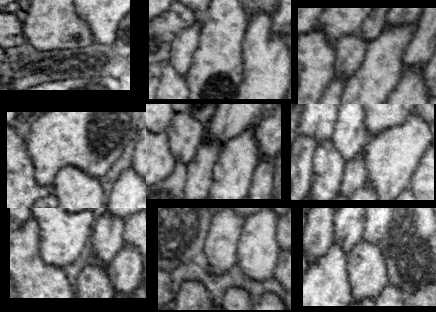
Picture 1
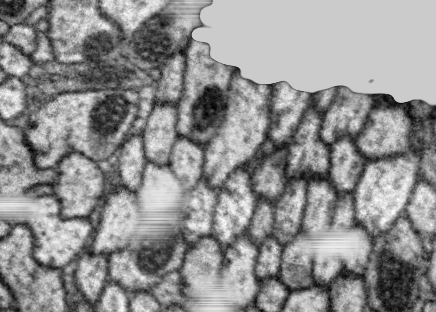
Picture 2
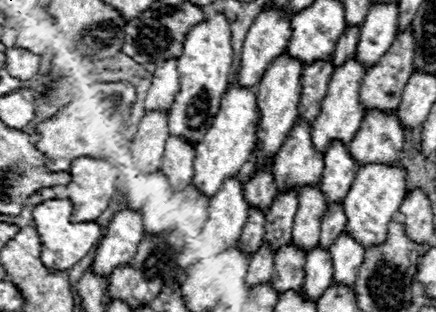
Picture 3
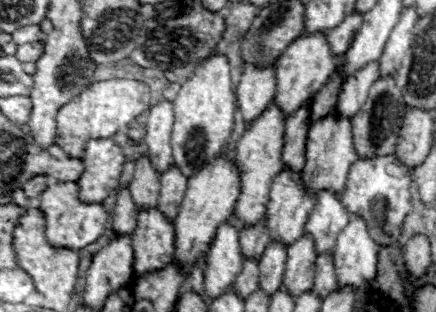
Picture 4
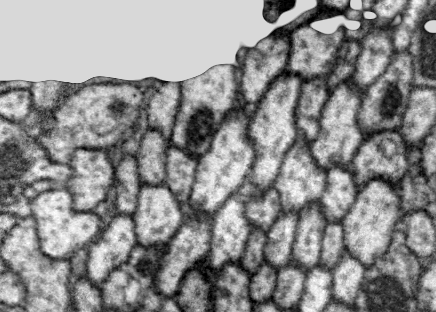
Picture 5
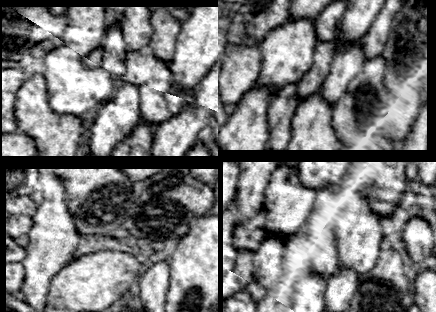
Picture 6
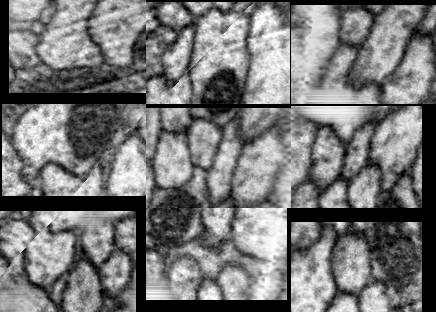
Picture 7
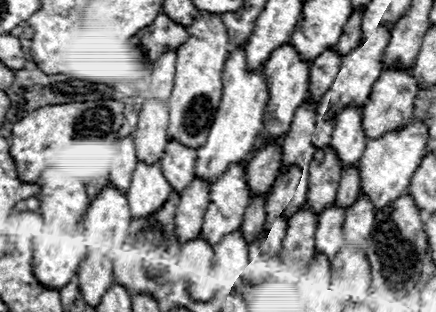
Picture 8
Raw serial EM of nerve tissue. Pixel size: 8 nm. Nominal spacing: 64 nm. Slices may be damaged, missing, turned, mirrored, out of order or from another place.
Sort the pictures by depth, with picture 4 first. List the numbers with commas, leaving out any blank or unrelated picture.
4, 6, 5, 3, 2, 8, 1, 7

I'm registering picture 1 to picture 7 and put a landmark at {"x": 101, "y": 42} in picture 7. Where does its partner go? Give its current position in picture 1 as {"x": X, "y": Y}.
{"x": 85, "y": 26}

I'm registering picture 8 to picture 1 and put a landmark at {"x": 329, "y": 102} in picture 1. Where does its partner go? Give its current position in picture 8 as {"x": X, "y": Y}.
{"x": 309, "y": 105}

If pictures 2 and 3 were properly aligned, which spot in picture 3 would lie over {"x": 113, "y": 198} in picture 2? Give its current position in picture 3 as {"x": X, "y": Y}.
{"x": 119, "y": 203}

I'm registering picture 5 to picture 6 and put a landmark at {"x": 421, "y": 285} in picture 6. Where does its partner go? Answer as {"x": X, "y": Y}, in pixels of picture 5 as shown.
{"x": 422, "y": 290}

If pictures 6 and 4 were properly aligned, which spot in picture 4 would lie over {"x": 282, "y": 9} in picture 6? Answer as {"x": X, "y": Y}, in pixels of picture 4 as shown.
{"x": 304, "y": 13}

